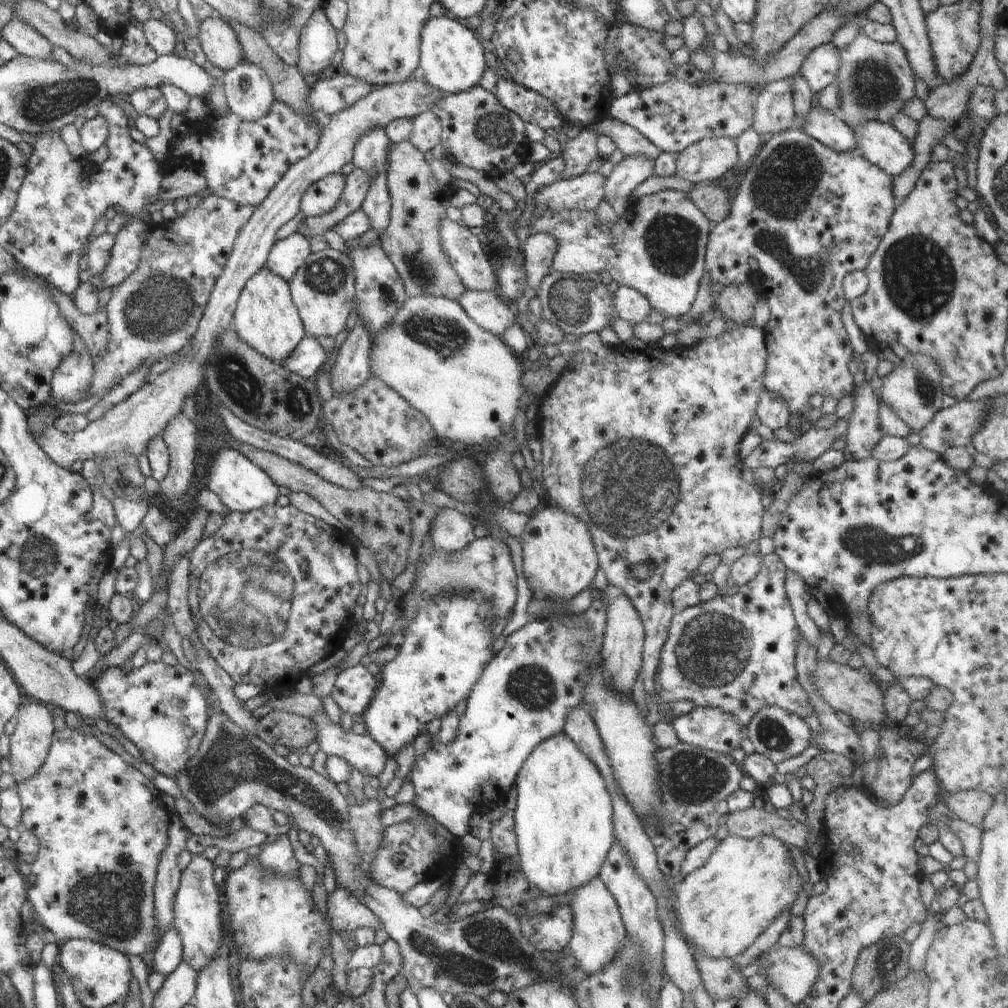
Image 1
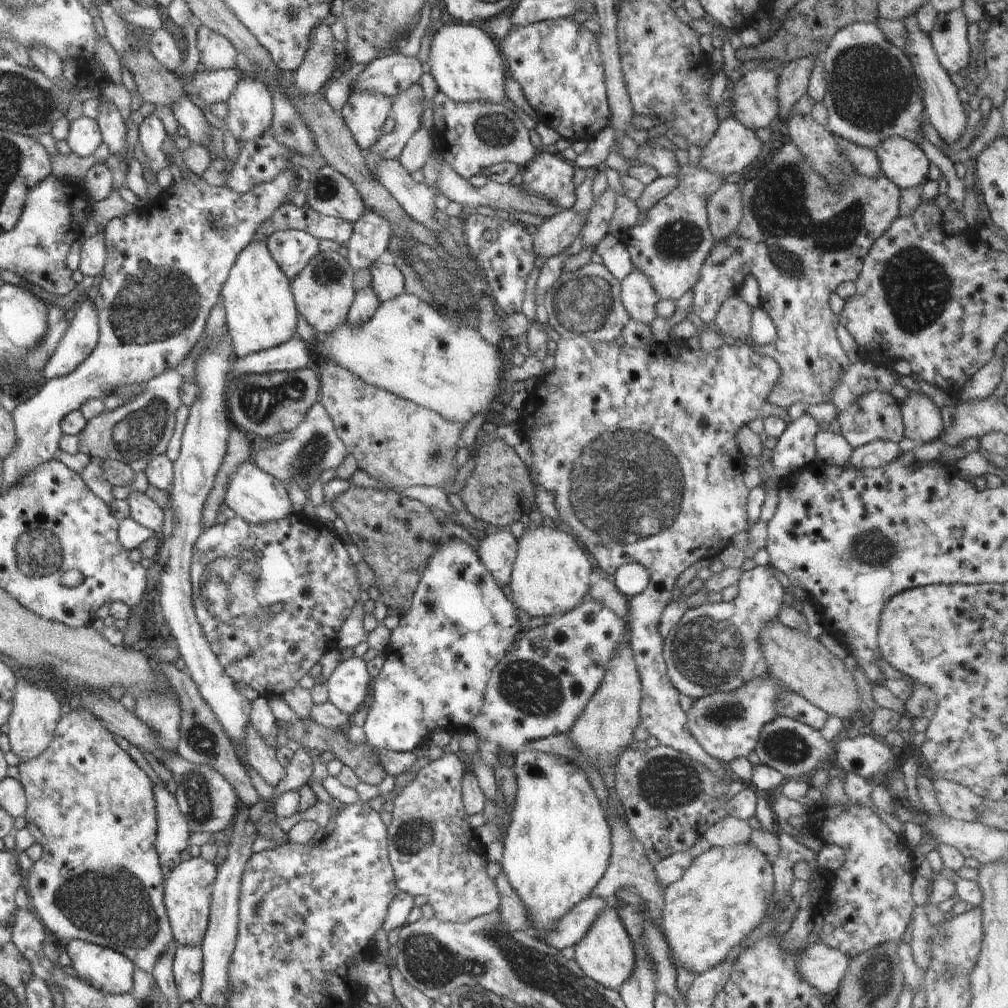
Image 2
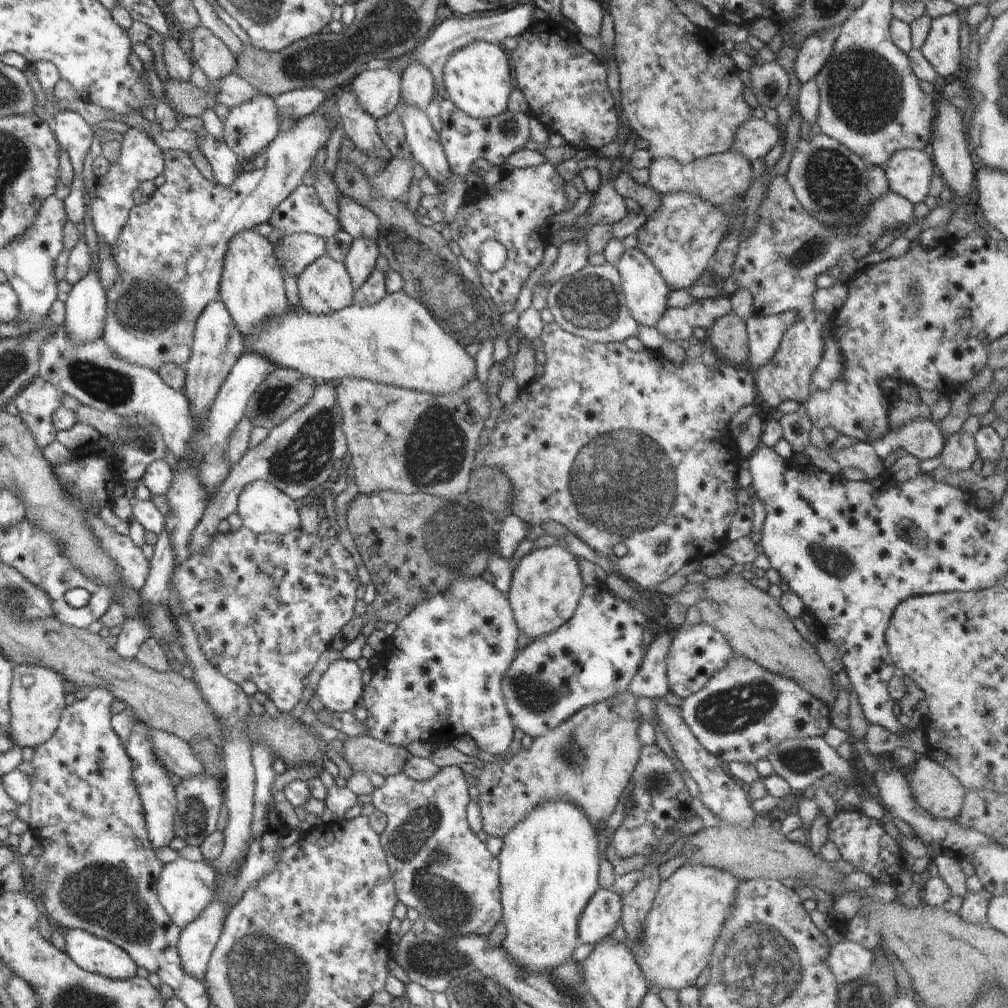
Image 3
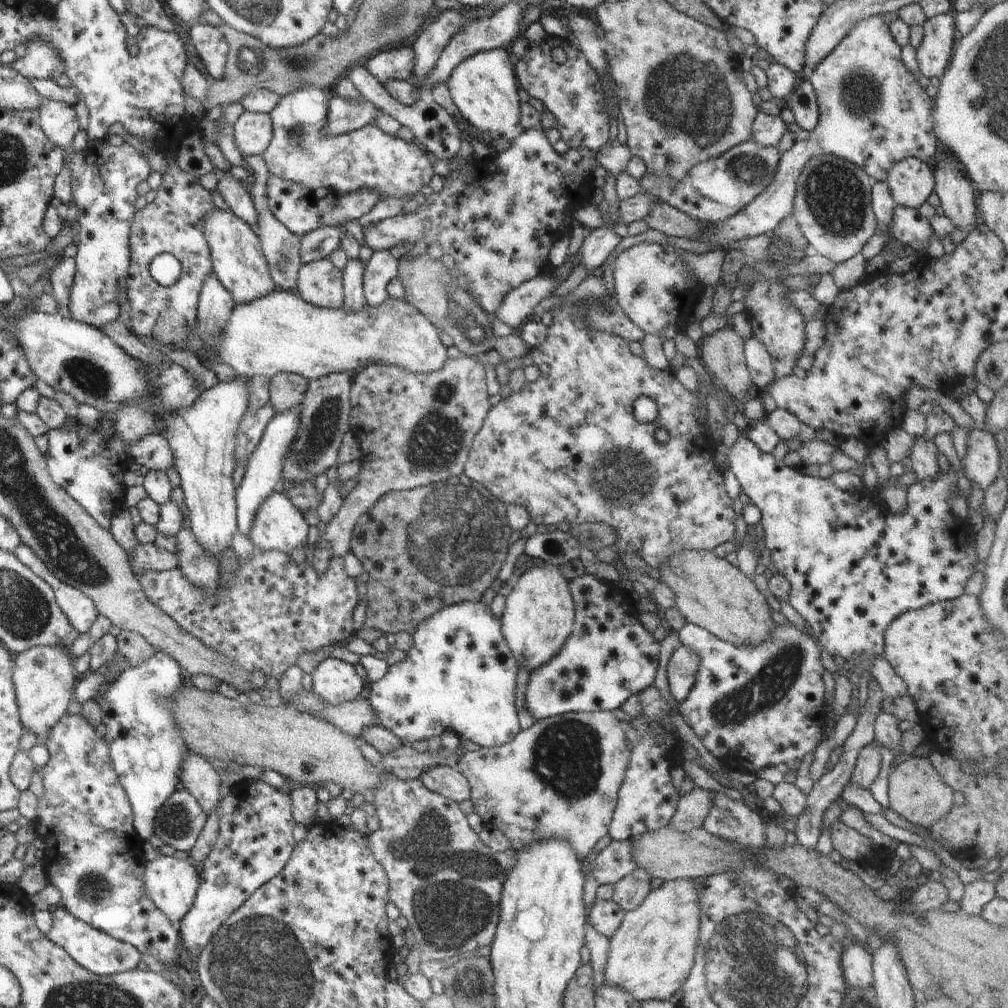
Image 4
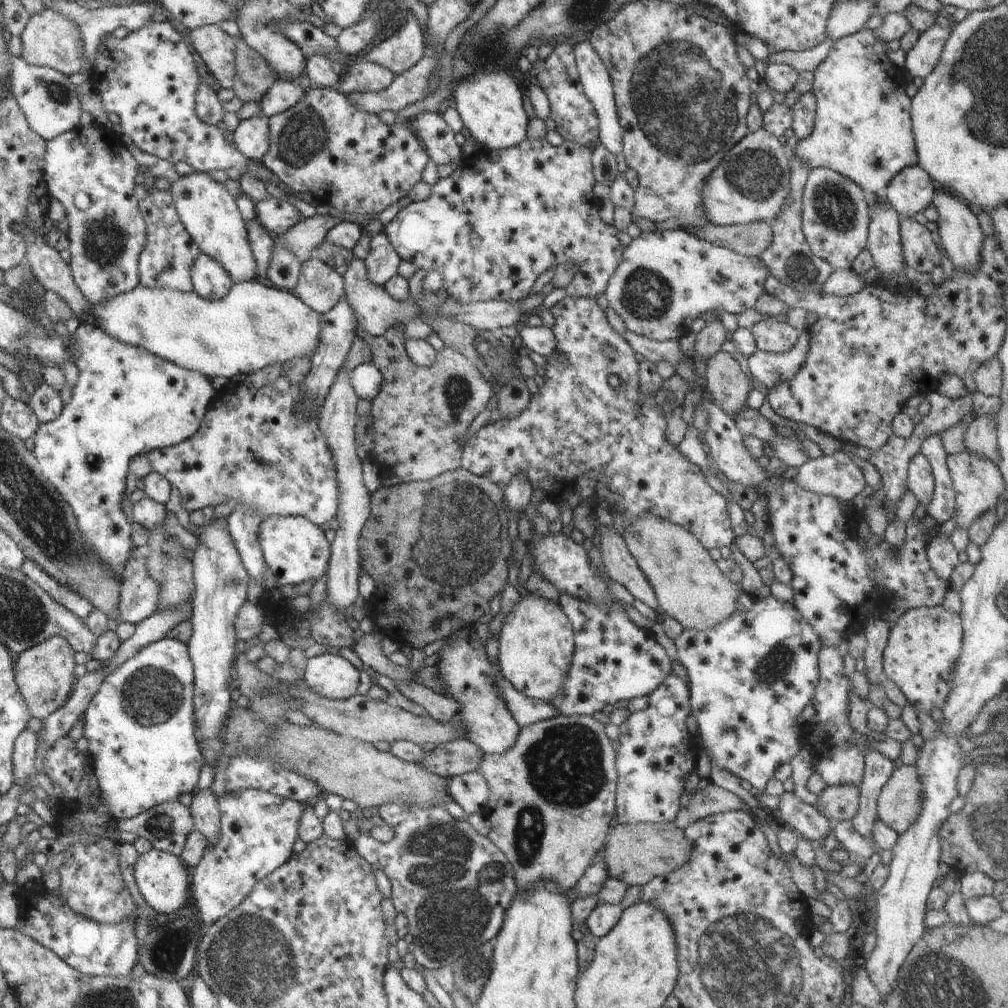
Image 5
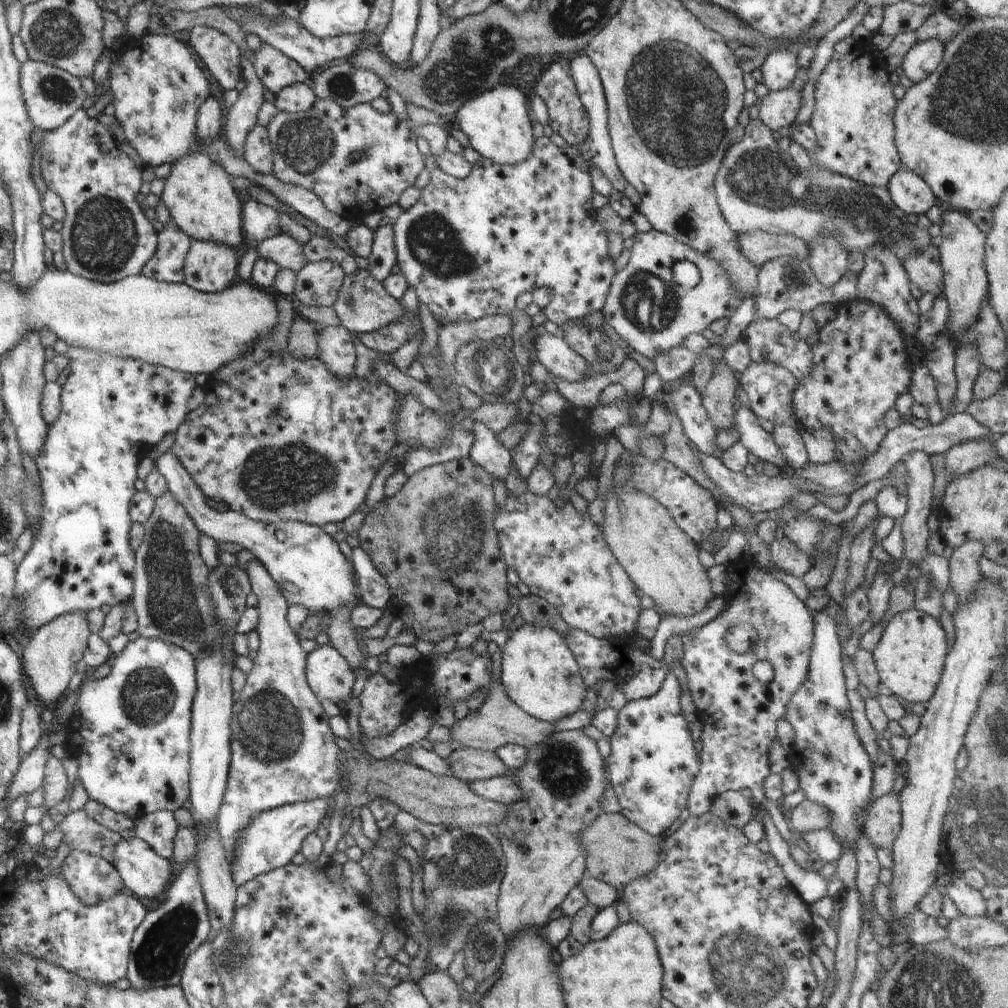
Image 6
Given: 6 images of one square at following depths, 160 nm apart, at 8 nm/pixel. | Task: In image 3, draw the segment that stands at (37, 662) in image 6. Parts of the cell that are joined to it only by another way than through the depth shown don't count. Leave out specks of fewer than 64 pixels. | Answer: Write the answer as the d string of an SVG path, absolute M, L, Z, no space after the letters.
M13 665L9 694L10 720L7 736L20 748L35 748L52 738L66 706L66 690L61 674L38 665Z

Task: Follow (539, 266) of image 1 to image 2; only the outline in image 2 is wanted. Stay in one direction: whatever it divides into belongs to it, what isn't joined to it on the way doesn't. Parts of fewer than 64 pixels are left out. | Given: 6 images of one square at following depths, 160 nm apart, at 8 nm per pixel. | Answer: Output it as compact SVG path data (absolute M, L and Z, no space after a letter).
M572 208L562 209L546 219L532 237L537 257L545 258L563 253L584 228L585 216L579 216Z

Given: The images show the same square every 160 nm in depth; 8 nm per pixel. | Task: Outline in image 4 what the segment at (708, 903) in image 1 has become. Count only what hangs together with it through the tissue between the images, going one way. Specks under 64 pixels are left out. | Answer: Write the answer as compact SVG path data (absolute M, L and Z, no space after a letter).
M688 878L664 882L661 887L652 890L640 906L624 912L623 922L609 939L610 952L602 972L604 984L624 988L639 1003L648 1002L648 1000L668 1001L681 988L684 980L690 975L694 965L696 946L698 946L702 908L700 908L700 896L698 896L696 884L694 879Z

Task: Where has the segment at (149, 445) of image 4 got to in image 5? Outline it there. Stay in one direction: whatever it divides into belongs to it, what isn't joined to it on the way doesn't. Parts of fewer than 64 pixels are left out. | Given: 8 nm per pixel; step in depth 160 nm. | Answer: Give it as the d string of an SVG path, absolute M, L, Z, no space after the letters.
M284 376L278 377L271 385L266 385L259 389L251 389L242 383L233 383L229 380L226 388L214 395L198 430L188 440L172 447L165 447L147 453L146 456L152 471L163 475L170 482L170 485L180 492L182 507L189 513L196 510L204 510L205 508L213 510L215 506L228 504L234 510L250 508L251 510L258 511L263 516L263 519L273 515L283 515L286 517L300 516L318 526L330 522L331 519L336 517L339 502L335 481L335 464L330 450L327 449L324 434L321 433L317 425L321 408L312 409L311 401L305 398L305 393L301 392L300 387L301 384L292 385Z

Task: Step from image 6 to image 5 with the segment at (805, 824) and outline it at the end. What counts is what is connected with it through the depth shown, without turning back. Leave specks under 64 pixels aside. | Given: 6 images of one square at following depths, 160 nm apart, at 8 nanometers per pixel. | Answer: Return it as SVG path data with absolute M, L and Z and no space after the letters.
M842 783L826 787L818 796L820 804L816 807L832 824L841 820L852 820L859 809L861 795L860 783Z

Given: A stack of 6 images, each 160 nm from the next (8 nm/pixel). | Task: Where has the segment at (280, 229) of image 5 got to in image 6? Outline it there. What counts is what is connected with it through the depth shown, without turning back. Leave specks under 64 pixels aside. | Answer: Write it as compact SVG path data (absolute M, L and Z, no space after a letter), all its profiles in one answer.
M249 200L242 205L242 232L246 242L258 244L281 233L280 214L272 208Z

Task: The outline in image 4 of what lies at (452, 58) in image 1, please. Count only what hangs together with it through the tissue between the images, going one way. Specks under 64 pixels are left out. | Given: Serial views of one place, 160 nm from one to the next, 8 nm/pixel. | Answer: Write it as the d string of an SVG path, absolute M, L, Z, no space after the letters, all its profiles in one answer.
M496 48L466 58L454 68L447 86L460 115L471 127L512 141L525 131L520 126L519 83L509 54L510 49Z

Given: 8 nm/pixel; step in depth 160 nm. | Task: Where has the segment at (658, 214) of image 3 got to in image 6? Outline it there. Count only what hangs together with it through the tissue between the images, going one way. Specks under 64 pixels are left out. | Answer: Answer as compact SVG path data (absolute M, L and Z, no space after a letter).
M853 51L835 53L814 84L814 109L809 123L818 136L818 146L812 154L814 165L869 186L886 187L892 176L902 168L894 142L897 100L893 96L893 88L890 72L884 70L880 62L876 64L873 56Z

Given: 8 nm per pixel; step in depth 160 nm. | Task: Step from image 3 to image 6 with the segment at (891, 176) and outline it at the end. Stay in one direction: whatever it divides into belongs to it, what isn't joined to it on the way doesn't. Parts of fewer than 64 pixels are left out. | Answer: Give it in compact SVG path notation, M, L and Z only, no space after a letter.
M908 168L898 170L885 188L894 205L906 215L916 214L919 217L920 214L926 214L932 206L941 206L928 184Z

